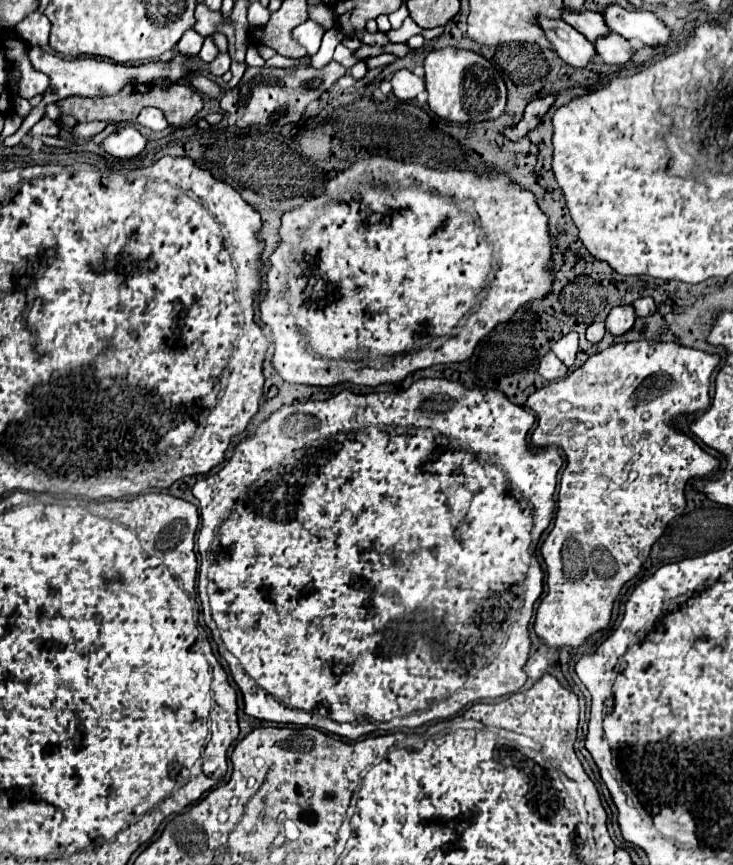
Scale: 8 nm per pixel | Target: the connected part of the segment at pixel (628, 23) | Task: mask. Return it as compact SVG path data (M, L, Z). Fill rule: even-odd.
M612 4L604 8L602 16L608 30L624 36L626 40L638 40L648 46L666 44L670 40L668 26L664 26L652 12L624 10Z

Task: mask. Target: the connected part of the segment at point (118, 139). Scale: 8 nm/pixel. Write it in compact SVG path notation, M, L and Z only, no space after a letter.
M124 126L106 136L102 148L114 158L136 158L146 146L146 138L136 126Z

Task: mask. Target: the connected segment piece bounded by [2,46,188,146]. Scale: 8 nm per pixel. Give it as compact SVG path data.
M32 46L28 50L28 60L34 70L44 72L50 78L50 84L44 93L40 104L36 106L22 122L22 126L16 130L16 134L4 138L2 146L16 146L22 142L22 138L28 134L28 130L45 114L45 107L50 103L58 102L66 96L102 96L102 94L116 94L122 90L128 82L130 84L146 84L156 78L170 78L172 82L180 80L184 74L188 74L188 56L176 54L172 62L148 62L144 66L122 66L122 64L110 64L110 62L96 62L90 58L60 58L44 52L40 46Z

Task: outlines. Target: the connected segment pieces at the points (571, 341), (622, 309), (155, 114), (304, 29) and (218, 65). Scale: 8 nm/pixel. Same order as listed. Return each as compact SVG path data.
M570 332L570 334L566 334L564 338L560 338L560 340L552 346L552 352L570 368L570 366L574 364L576 352L578 352L578 334L576 334L576 332Z
M616 306L610 310L610 314L606 318L606 330L614 336L620 336L632 328L634 318L636 318L636 314L634 314L632 306Z
M144 108L138 114L138 124L152 132L162 132L164 128L168 128L168 122L164 122L164 114L158 108Z
M306 20L304 24L294 28L294 38L308 50L310 56L314 56L318 52L322 36L324 36L324 28L314 20Z
M219 52L216 58L210 63L209 71L213 76L222 76L230 70L231 58L229 54Z

